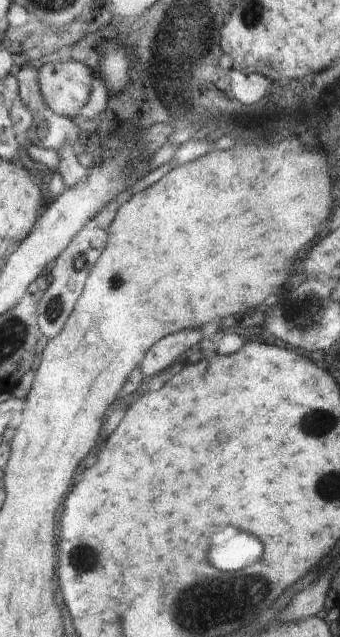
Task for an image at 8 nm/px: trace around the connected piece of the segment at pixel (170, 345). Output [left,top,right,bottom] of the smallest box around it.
[142,330,202,376]

